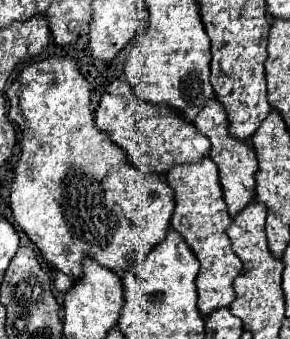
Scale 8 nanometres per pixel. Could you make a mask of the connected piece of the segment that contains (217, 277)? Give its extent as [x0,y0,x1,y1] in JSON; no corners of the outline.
[166,158,242,314]

